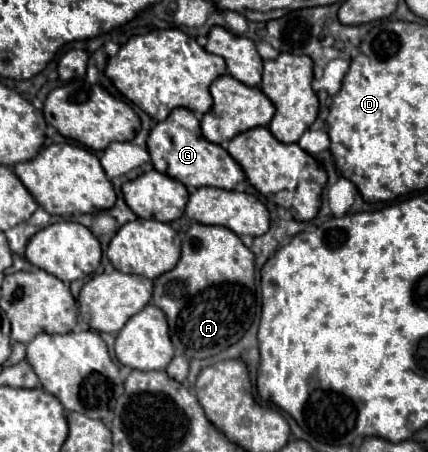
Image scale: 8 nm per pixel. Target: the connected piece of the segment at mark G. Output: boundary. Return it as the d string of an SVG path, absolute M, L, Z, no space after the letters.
M176 108L174 112L170 112L166 120L158 122L152 128L148 136L148 154L158 172L176 178L186 188L214 186L214 188L232 190L234 186L246 180L240 164L220 144L212 144L202 136L200 120L188 108Z

